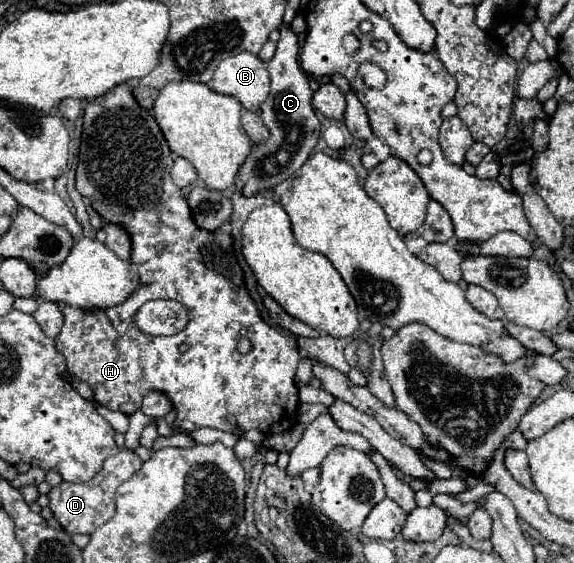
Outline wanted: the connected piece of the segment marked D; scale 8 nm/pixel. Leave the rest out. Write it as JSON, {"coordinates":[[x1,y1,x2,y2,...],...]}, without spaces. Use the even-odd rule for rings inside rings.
{"coordinates":[[121,449,117,455,109,457,103,465,103,471,97,473,91,481,87,483,67,483,63,481,59,487,51,489,49,499,51,499,51,511,55,519,61,523,61,527,69,533,93,533,101,523,109,521,115,515,115,491,117,487,127,481,133,473,141,469,141,459,131,451,131,449]]}

